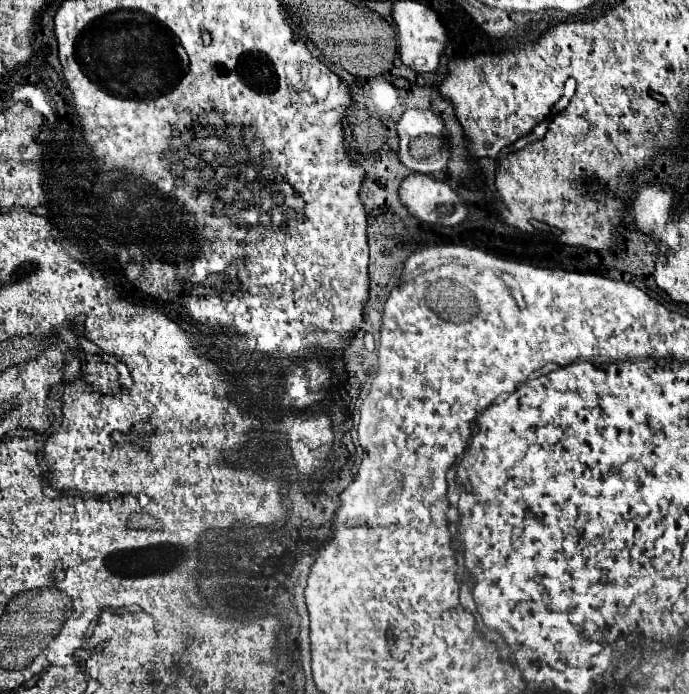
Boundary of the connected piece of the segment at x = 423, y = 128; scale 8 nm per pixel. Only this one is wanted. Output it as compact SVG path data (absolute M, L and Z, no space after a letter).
M406 110L398 122L400 136L400 162L412 172L432 174L446 168L450 160L450 142L444 136L444 120L432 110Z

